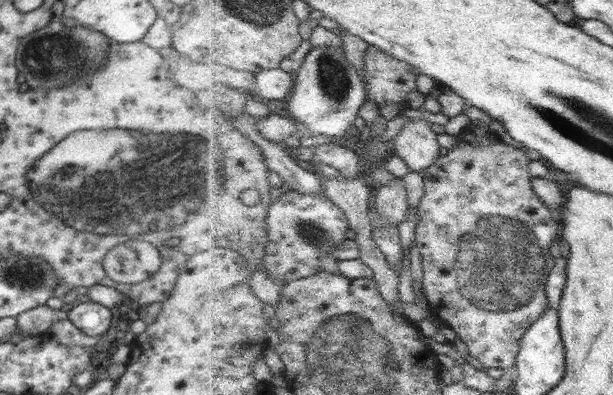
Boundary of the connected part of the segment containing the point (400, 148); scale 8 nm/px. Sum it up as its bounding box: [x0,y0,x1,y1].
[393,118,442,173]

